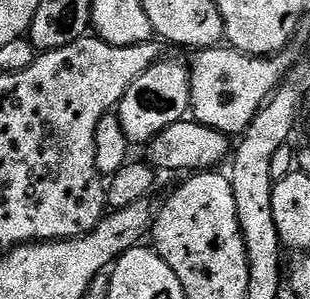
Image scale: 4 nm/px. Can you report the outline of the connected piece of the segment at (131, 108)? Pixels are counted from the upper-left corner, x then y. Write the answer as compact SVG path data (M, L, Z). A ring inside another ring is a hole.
M164 59L158 61L145 75L138 77L129 91L119 100L117 116L132 146L143 147L153 140L165 127L184 120L191 107L191 75L186 64Z

